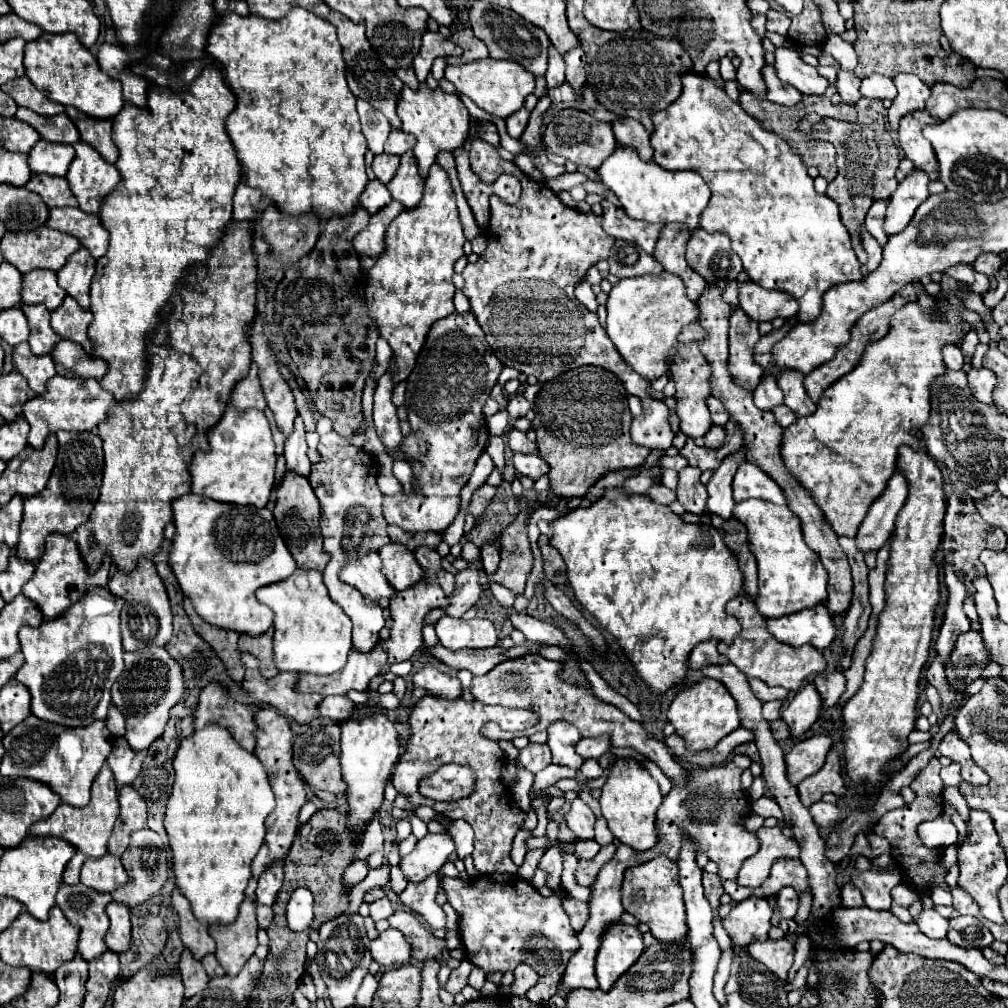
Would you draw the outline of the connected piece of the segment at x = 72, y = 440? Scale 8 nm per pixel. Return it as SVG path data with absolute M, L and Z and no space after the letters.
M59 432L57 438L59 438L57 464L51 472L49 484L43 488L43 492L27 498L23 508L17 558L23 558L31 564L37 564L37 560L43 556L47 536L51 534L71 536L77 530L77 526L87 522L101 488L103 448L99 436L93 432Z

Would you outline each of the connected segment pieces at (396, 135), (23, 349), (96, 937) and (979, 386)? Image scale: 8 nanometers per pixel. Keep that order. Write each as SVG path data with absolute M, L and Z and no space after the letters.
M393 130L393 132L389 134L387 142L385 142L385 152L401 156L401 154L405 154L409 148L413 148L413 146L415 146L415 138L413 138L411 134L407 134L407 132L403 132L403 130Z
M27 342L15 346L15 350L13 350L13 364L15 364L15 370L27 378L29 388L35 394L43 394L47 380L57 374L53 356L51 354L35 356Z
M63 884L57 894L57 906L63 910L65 918L79 926L79 944L77 954L89 962L99 958L105 946L105 934L109 930L109 918L105 914L105 906L111 902L111 894L99 894L95 890L87 890L87 886Z
M971 368L967 372L967 380L969 380L969 388L973 392L973 396L979 402L991 404L993 402L993 390L997 386L997 378L991 370L987 368Z

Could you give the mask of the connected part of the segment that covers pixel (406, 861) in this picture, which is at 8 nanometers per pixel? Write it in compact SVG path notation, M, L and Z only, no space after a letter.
M427 834L415 846L415 850L401 860L401 870L407 880L421 882L429 874L435 874L447 858L455 852L455 842L451 834Z

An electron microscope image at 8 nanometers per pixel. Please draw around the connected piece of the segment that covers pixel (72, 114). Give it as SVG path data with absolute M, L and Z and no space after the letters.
M65 108L65 114L75 122L81 140L91 144L107 162L115 162L119 156L117 146L113 144L113 124L111 120L99 120L99 118L91 118L75 108Z

